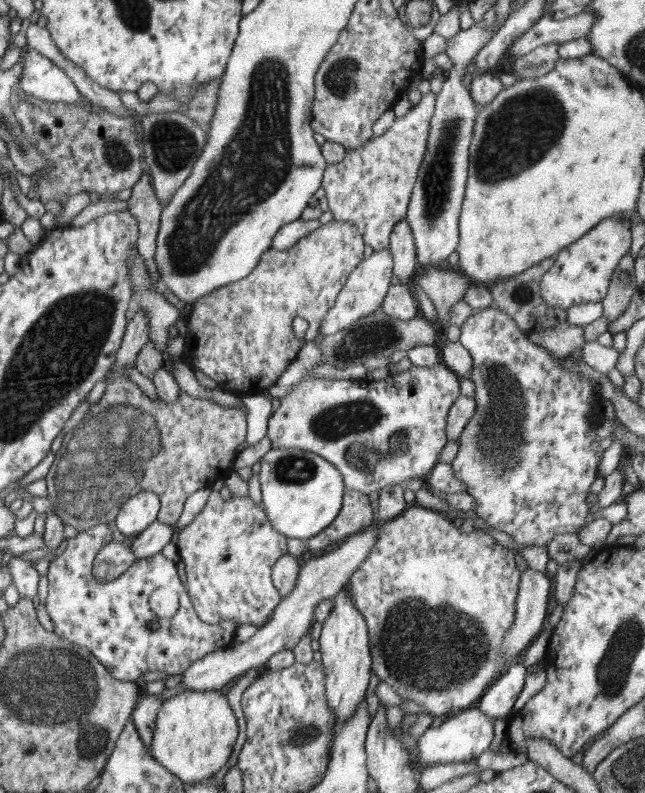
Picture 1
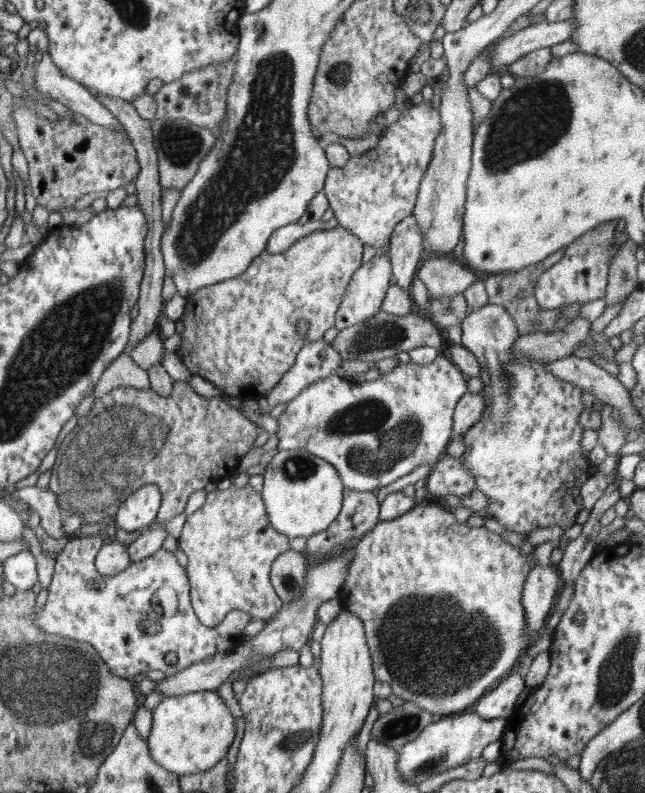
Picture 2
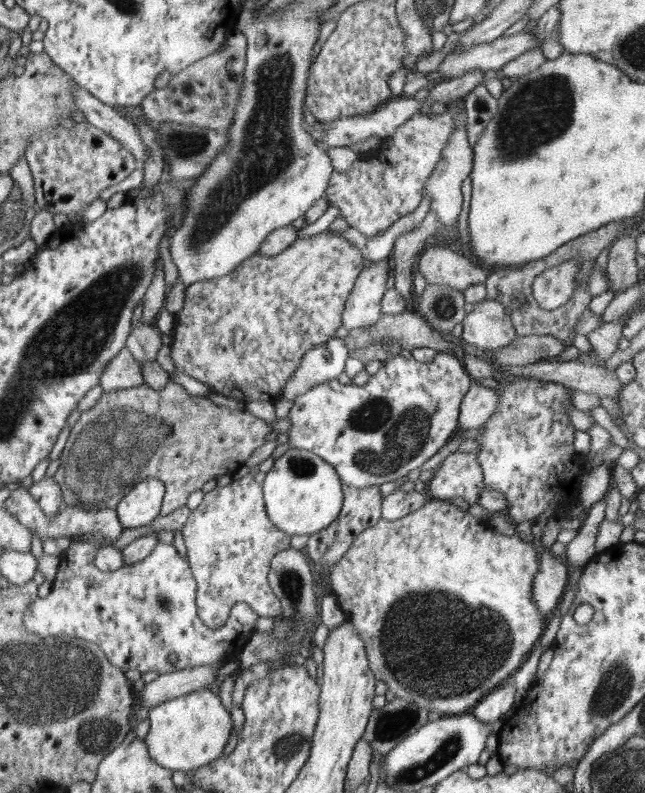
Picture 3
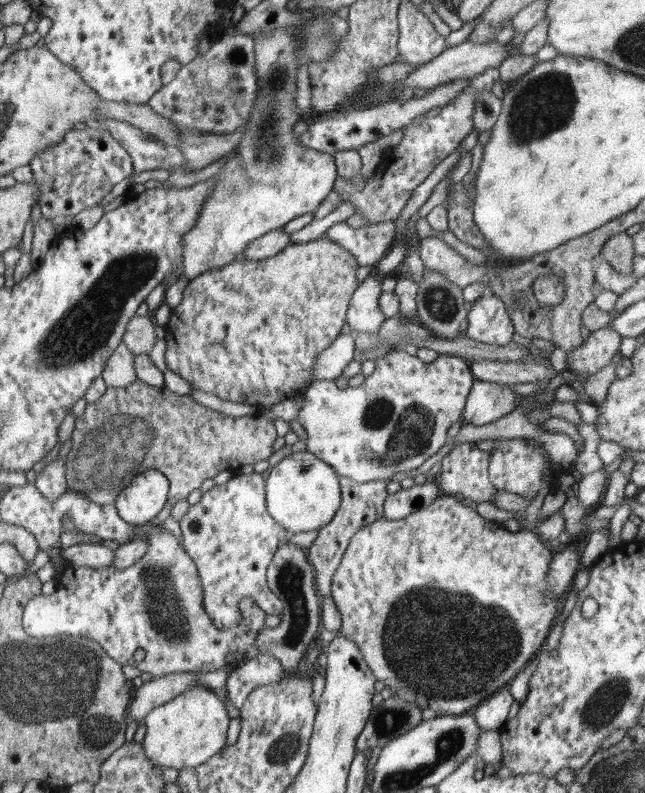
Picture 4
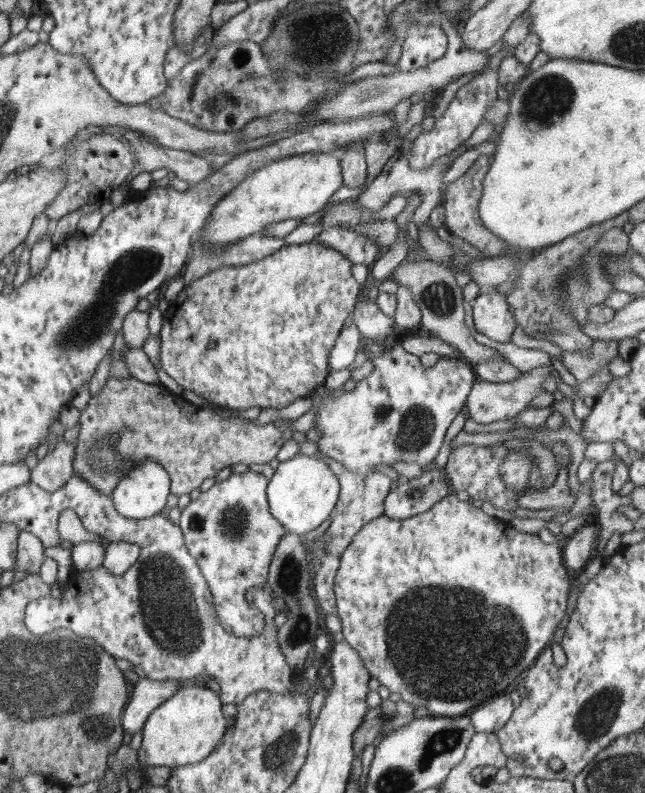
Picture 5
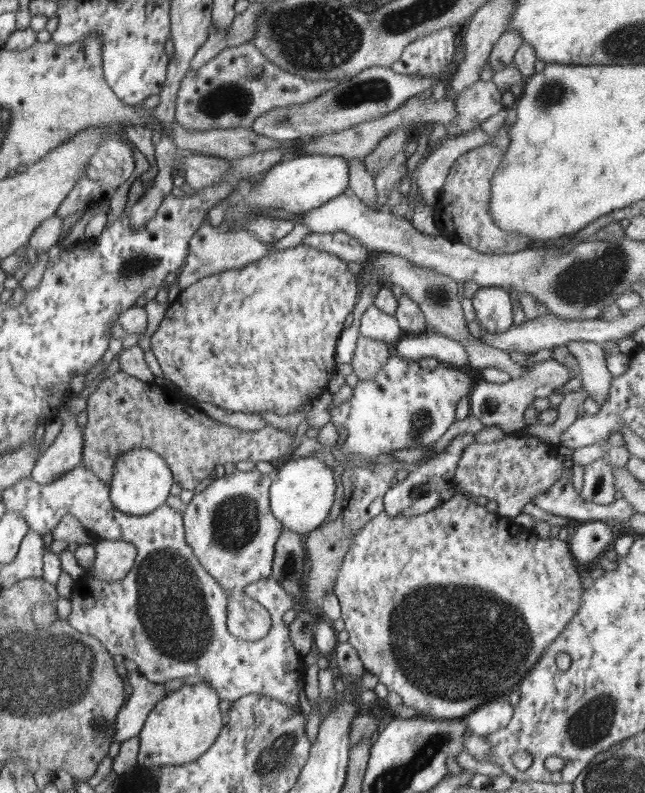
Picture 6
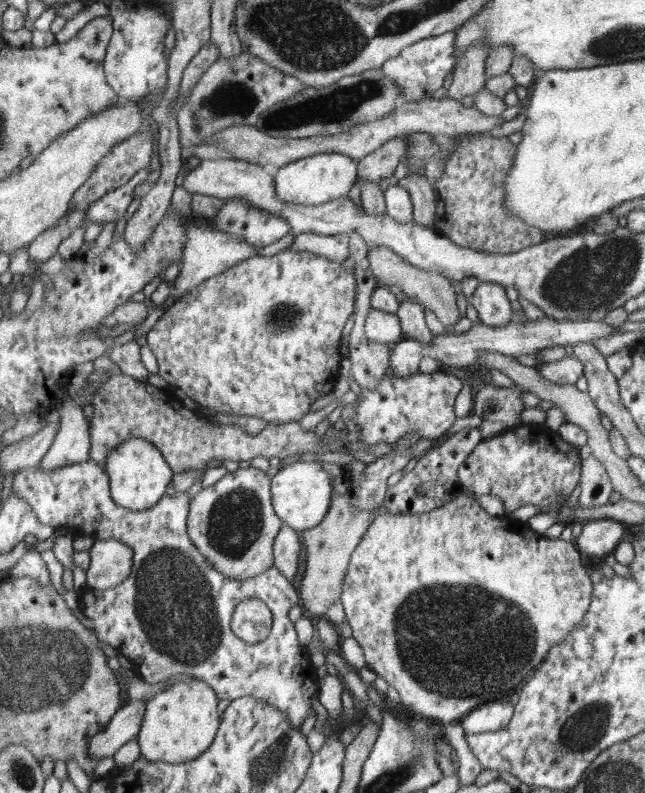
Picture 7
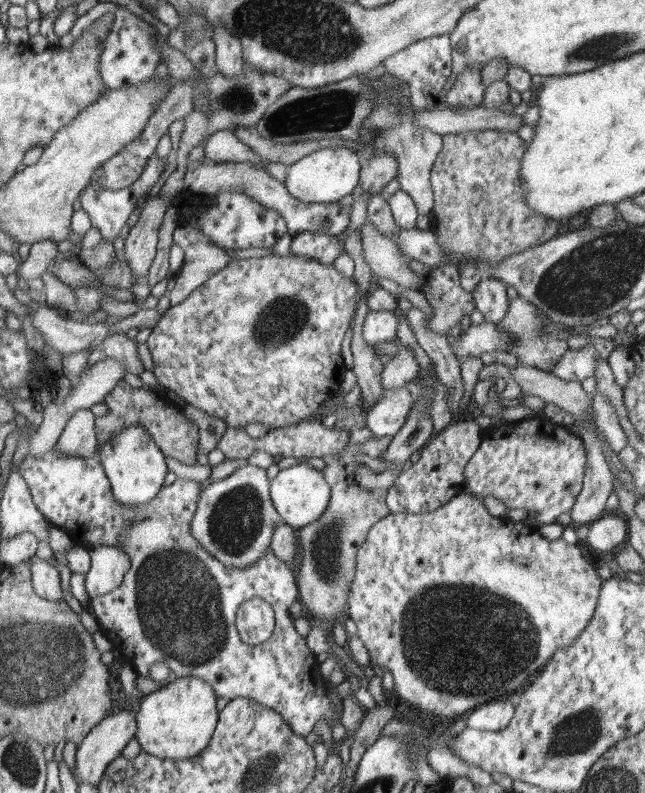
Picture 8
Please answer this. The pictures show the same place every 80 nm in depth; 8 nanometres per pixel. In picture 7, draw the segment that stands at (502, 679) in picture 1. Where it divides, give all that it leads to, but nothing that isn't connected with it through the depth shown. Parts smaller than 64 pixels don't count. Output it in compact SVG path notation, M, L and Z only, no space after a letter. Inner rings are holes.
M508 698L490 701L472 709L461 725L466 734L494 733L510 722L513 712L514 707Z

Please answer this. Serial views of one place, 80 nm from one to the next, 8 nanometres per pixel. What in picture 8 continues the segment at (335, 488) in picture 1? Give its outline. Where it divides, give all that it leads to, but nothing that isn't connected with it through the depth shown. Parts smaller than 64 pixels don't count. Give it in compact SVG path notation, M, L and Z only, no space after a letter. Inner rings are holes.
M306 463L278 470L269 486L271 501L282 518L282 523L290 525L297 531L311 522L317 521L326 510L330 500L331 488L324 474Z

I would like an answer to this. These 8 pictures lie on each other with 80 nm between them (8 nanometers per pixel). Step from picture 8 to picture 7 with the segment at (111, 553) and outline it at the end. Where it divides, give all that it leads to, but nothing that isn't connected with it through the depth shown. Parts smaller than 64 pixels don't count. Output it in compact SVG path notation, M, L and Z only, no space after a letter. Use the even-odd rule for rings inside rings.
M116 539L95 541L89 550L87 588L108 590L118 586L133 569L133 552Z

